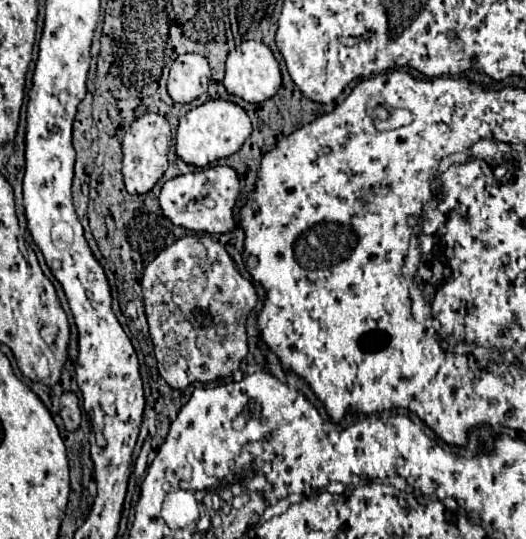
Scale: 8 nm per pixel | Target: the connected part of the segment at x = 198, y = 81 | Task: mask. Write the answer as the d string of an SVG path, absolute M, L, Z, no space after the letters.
M179 55L171 65L167 91L175 103L189 103L203 95L211 81L211 69L203 55Z

